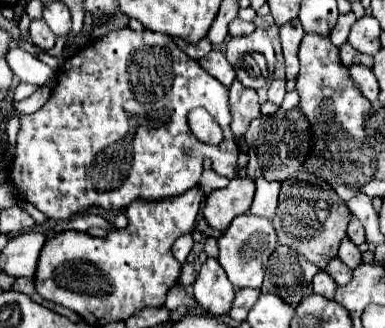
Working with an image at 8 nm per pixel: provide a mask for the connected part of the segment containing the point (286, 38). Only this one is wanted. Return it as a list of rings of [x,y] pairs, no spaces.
[[[298,19],[280,27],[280,41],[286,59],[286,79],[296,79],[298,75],[298,47],[302,37],[304,37],[304,29]]]

